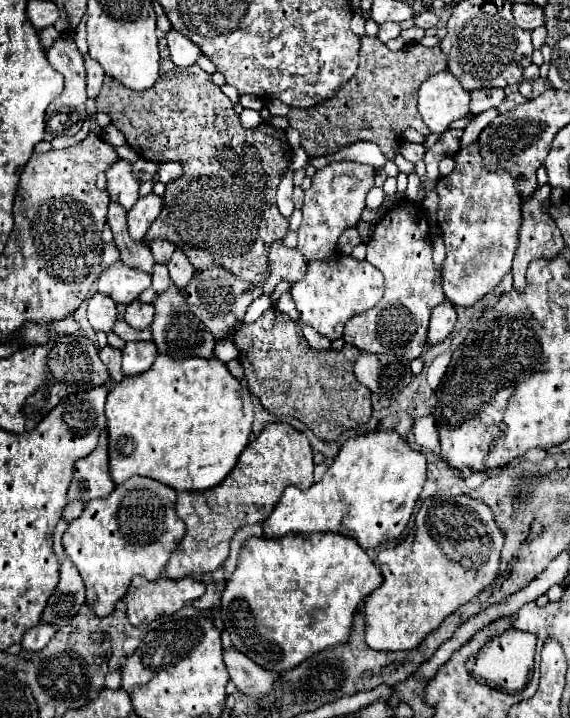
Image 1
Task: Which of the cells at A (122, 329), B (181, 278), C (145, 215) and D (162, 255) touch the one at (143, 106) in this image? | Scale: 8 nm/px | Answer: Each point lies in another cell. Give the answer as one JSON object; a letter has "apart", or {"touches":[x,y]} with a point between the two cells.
{"A":"apart","B":{"touches":[186,257]},"C":{"touches":[155,219]},"D":{"touches":[164,239]}}

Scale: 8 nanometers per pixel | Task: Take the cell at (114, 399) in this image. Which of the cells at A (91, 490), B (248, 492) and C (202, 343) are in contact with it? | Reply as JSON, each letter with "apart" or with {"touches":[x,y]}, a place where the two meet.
{"A":{"touches":[108,458]},"B":{"touches":[220,482]},"C":{"touches":[185,357]}}

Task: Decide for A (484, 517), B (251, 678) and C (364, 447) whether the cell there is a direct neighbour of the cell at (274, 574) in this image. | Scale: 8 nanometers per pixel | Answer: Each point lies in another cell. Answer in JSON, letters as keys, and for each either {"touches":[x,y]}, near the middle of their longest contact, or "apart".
{"A":{"touches":[382,580]},"B":{"touches":[254,661]},"C":{"touches":[322,532]}}

